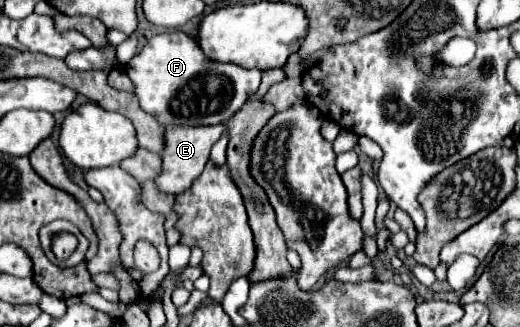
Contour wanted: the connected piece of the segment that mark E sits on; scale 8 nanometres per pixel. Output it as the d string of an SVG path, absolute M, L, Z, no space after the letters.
M169 125L165 127L165 147L161 153L163 159L163 167L161 173L155 177L155 185L161 193L183 193L205 169L205 163L209 159L209 151L213 147L213 143L223 135L225 125L209 125L209 127L191 127L191 129L183 129L179 125Z

